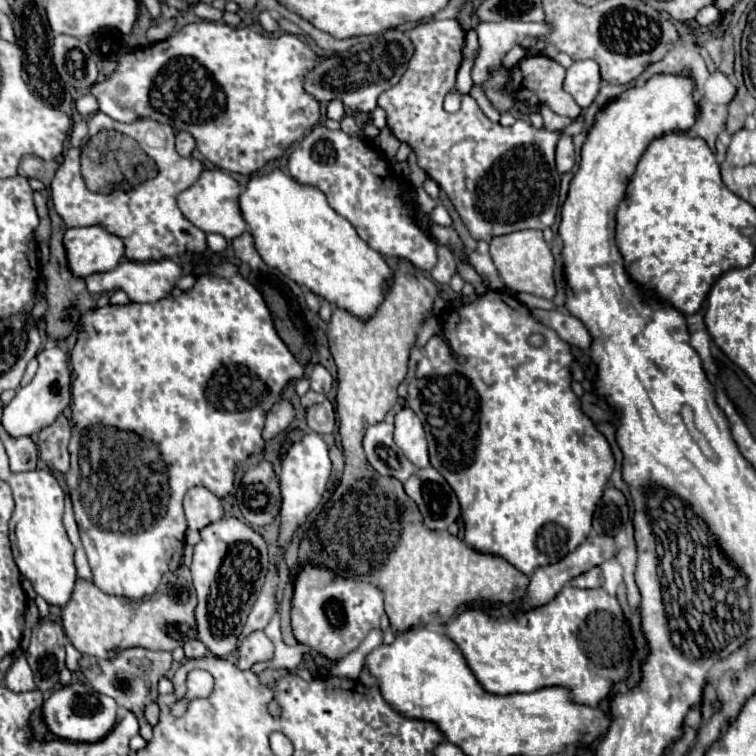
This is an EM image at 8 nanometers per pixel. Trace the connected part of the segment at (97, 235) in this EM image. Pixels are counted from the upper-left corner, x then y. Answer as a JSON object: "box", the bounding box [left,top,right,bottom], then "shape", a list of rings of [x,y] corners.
{"box":[64,226,124,278],"shape":[[[100,226],[66,230],[64,248],[68,268],[76,278],[112,270],[124,256],[124,242]]]}

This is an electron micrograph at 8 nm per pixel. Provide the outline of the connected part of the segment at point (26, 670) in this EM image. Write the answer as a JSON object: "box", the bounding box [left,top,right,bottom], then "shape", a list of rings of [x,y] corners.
{"box":[6,664,34,692],"shape":[[[12,664],[12,668],[6,672],[6,686],[12,692],[28,692],[34,690],[34,678],[32,678],[32,670],[30,666],[18,666]]]}

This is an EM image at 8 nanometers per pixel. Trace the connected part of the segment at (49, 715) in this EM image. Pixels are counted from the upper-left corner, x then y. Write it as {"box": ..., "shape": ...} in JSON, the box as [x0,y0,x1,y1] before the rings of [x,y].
{"box":[42,682,116,742],"shape":[[[74,682],[68,686],[62,686],[60,690],[52,692],[52,696],[42,704],[42,718],[48,726],[48,730],[62,738],[62,740],[70,740],[70,742],[98,742],[102,740],[116,724],[116,702],[104,694],[98,694],[94,688],[90,688],[88,684],[82,682]]]}

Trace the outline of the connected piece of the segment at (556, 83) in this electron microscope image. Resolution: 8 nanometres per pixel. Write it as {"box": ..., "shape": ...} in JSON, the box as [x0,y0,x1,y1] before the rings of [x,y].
{"box":[508,56,582,118],"shape":[[[530,56],[530,58],[524,58],[518,66],[516,66],[516,74],[510,76],[510,86],[508,90],[514,94],[514,98],[526,102],[526,104],[532,104],[532,106],[538,106],[538,104],[548,104],[550,108],[554,108],[556,114],[560,116],[568,116],[568,118],[578,118],[582,108],[574,102],[574,98],[562,88],[562,82],[564,82],[564,68],[554,62],[552,58],[546,58],[546,56]]]}

